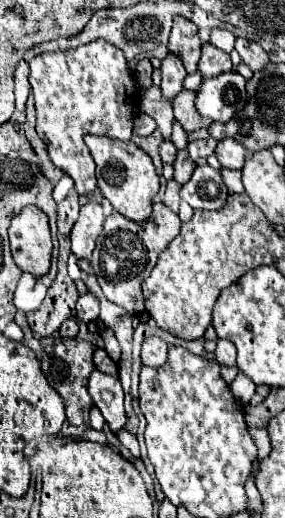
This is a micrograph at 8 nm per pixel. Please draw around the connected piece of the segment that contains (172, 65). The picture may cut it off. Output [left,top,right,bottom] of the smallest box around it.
[161,53,187,101]

